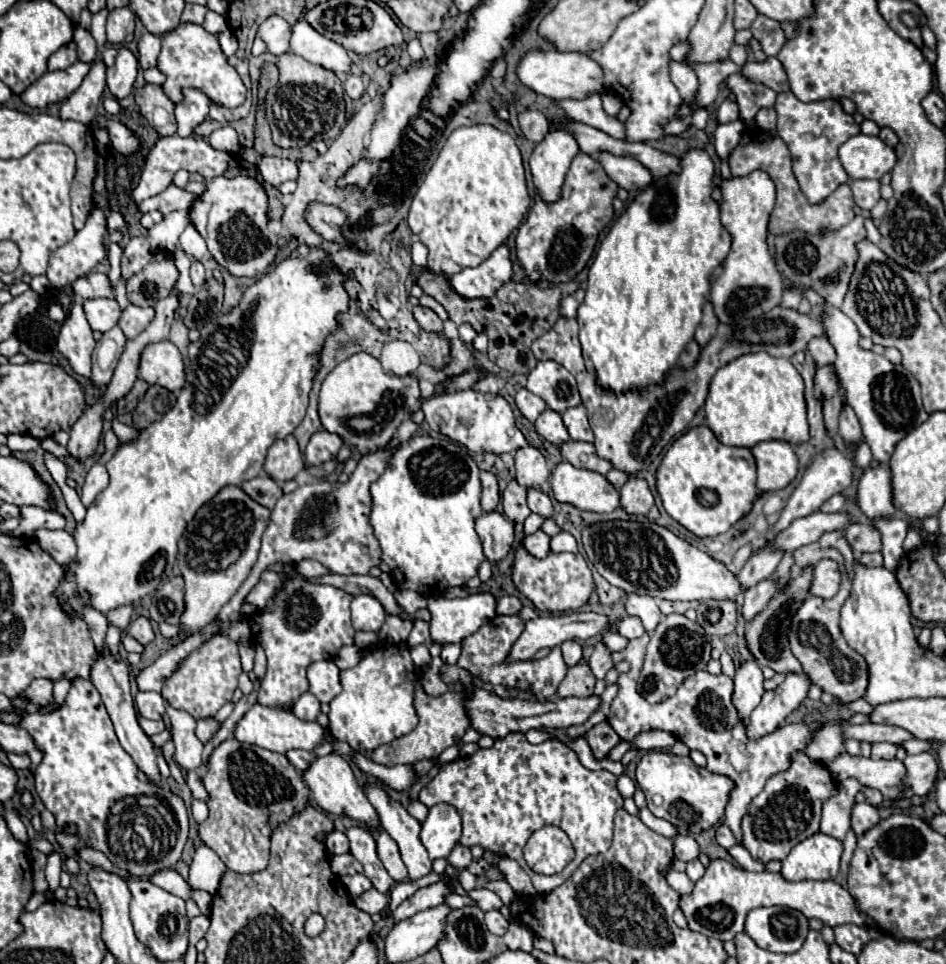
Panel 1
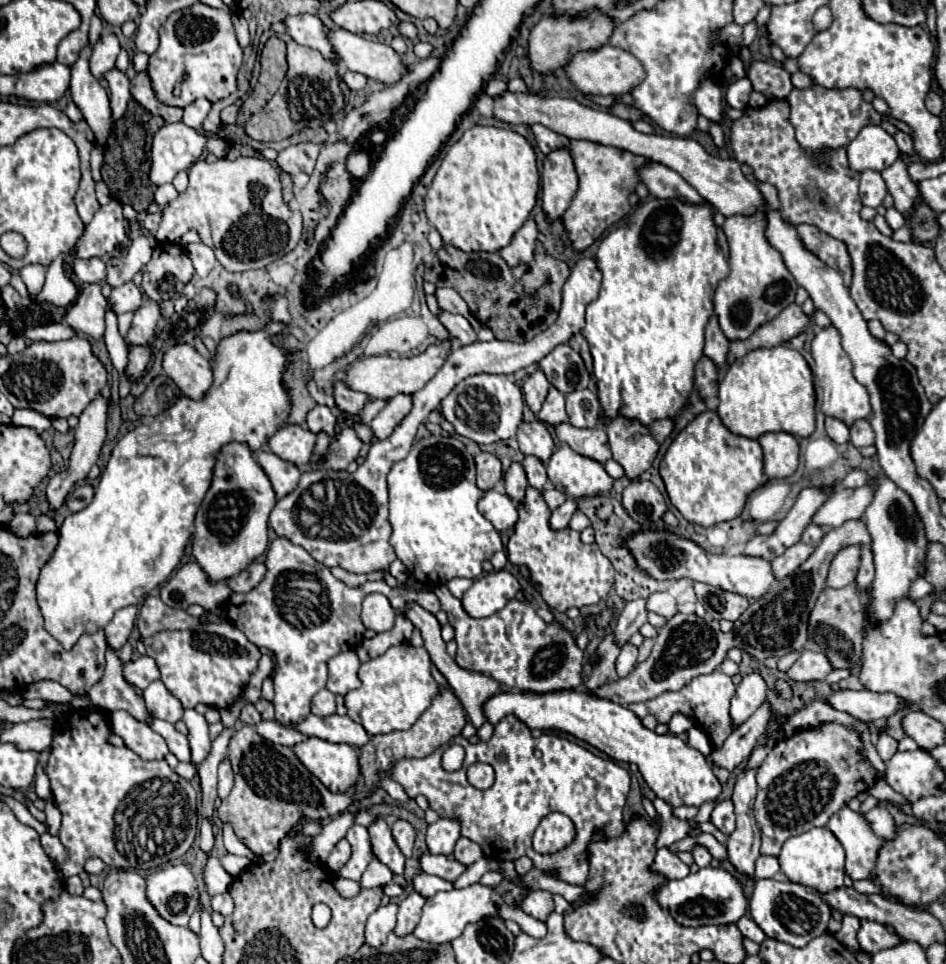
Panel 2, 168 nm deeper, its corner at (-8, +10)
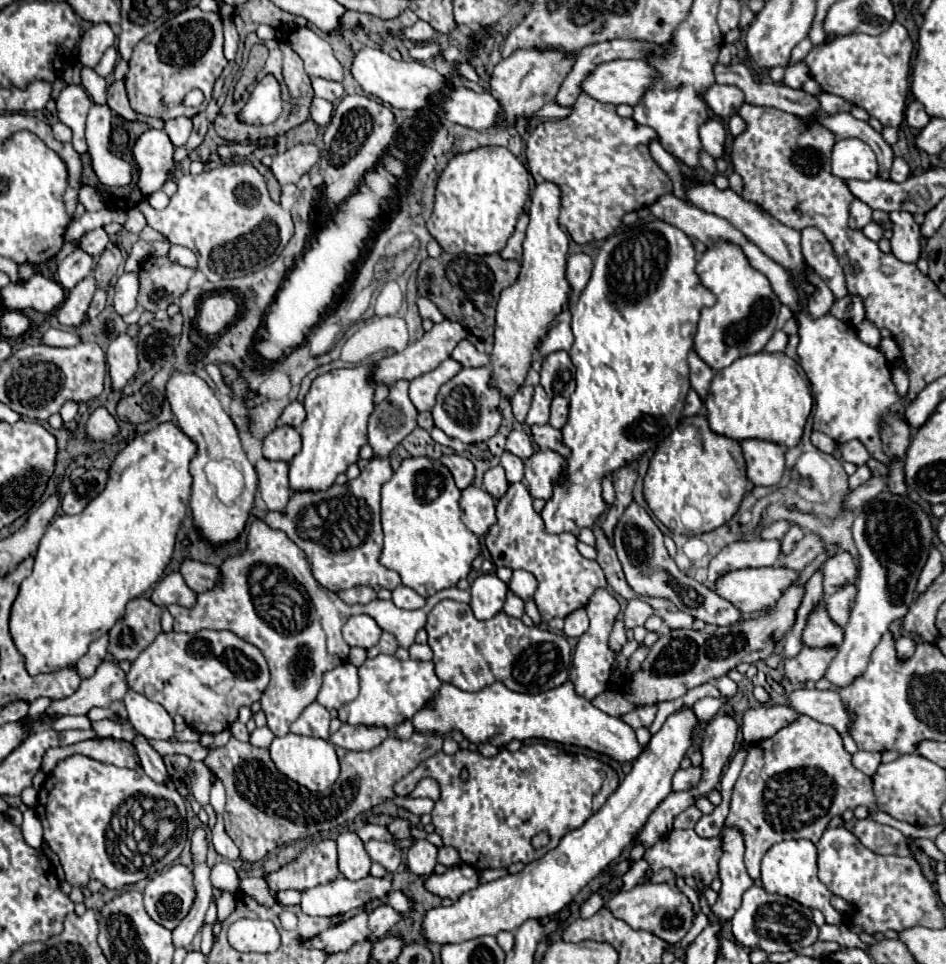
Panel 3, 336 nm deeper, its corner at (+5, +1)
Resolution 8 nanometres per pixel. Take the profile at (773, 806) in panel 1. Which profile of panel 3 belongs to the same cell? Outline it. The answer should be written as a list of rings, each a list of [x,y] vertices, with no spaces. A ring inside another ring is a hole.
[[[799,716],[773,738],[749,746],[725,826],[737,826],[743,832],[745,866],[749,876],[757,880],[761,860],[773,844],[793,838],[817,842],[831,818],[855,806],[867,806],[869,812],[877,810],[871,778],[853,766],[837,730],[809,716]]]

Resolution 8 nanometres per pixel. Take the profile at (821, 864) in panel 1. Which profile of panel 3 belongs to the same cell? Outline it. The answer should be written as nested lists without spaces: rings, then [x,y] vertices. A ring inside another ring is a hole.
[[[803,838],[779,842],[777,846],[773,846],[773,850],[769,850],[769,854],[765,854],[765,858],[761,862],[761,880],[763,880],[765,890],[769,890],[771,894],[789,896],[807,908],[821,910],[825,914],[827,924],[841,924],[841,914],[831,906],[831,902],[829,902],[831,894],[829,894],[827,886],[819,880],[817,872],[819,872],[817,848],[813,842],[803,840]]]

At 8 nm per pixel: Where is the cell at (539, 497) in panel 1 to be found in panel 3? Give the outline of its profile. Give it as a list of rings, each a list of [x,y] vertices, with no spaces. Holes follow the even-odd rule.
[[[503,452],[503,456],[501,456],[501,466],[505,468],[505,472],[507,472],[507,480],[509,480],[511,484],[523,480],[525,466],[523,466],[523,460],[521,460],[521,458],[517,458],[517,456],[509,454],[509,452]]]

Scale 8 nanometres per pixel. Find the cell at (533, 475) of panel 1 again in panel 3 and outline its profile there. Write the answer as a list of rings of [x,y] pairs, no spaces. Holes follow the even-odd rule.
[[[511,430],[511,434],[507,436],[507,448],[505,450],[515,454],[515,456],[519,456],[521,460],[531,458],[533,452],[535,452],[531,438],[521,430]]]

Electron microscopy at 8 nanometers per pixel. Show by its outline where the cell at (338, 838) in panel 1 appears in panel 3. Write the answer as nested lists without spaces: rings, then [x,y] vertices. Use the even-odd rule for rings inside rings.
[[[343,832],[337,838],[339,850],[339,872],[347,880],[361,880],[369,876],[371,858],[367,856],[363,842],[355,832]]]

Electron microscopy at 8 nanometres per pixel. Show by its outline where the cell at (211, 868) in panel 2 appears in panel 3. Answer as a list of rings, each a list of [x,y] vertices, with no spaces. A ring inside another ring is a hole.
[[[221,862],[211,868],[211,884],[221,892],[237,892],[239,876],[231,864]]]

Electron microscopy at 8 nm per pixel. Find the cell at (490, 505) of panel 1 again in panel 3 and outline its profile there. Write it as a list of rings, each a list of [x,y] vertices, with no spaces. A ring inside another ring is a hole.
[[[451,454],[451,456],[443,456],[441,462],[451,470],[459,490],[465,490],[467,486],[473,484],[473,480],[475,480],[475,466],[471,464],[471,460],[467,460],[467,458],[459,456],[459,454]]]

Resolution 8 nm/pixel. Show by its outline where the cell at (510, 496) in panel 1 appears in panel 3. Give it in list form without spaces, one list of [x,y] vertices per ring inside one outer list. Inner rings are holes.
[[[501,466],[489,468],[489,470],[485,472],[483,486],[485,486],[485,490],[487,490],[495,500],[499,500],[499,498],[507,492],[507,488],[509,488],[509,482],[507,482],[507,478],[505,478],[505,470],[503,470]]]

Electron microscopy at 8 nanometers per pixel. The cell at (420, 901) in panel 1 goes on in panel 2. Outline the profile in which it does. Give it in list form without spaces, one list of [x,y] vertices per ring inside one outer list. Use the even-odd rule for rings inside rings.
[[[416,891],[408,893],[408,897],[400,903],[400,911],[398,911],[398,923],[394,927],[394,933],[398,937],[406,937],[410,933],[414,933],[418,921],[420,921],[420,911],[424,905],[424,897],[420,897]]]

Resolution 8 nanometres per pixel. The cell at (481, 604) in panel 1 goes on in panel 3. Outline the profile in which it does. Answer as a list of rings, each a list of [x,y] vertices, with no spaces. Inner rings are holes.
[[[481,574],[477,580],[471,584],[471,610],[477,620],[489,620],[497,612],[501,612],[505,594],[507,594],[507,584],[501,582],[493,574]]]

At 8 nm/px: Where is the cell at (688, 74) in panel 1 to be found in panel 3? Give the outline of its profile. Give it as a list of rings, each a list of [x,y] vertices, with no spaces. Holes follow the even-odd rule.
[[[707,120],[699,126],[699,136],[703,148],[713,156],[719,158],[723,156],[723,146],[725,146],[725,128],[717,120]]]

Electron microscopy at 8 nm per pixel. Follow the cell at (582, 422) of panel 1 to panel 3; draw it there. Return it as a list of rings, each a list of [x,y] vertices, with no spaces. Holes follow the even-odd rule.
[[[557,396],[553,400],[553,404],[551,404],[551,420],[549,420],[549,424],[553,428],[561,430],[567,424],[567,420],[569,420],[569,402],[565,398]]]

